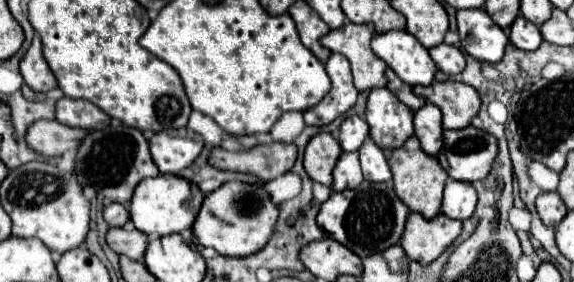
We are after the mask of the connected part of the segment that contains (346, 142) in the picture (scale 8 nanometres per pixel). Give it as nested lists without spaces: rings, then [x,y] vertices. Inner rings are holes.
[[[349,116],[341,124],[339,144],[345,152],[355,152],[369,138],[369,124],[361,116]]]

